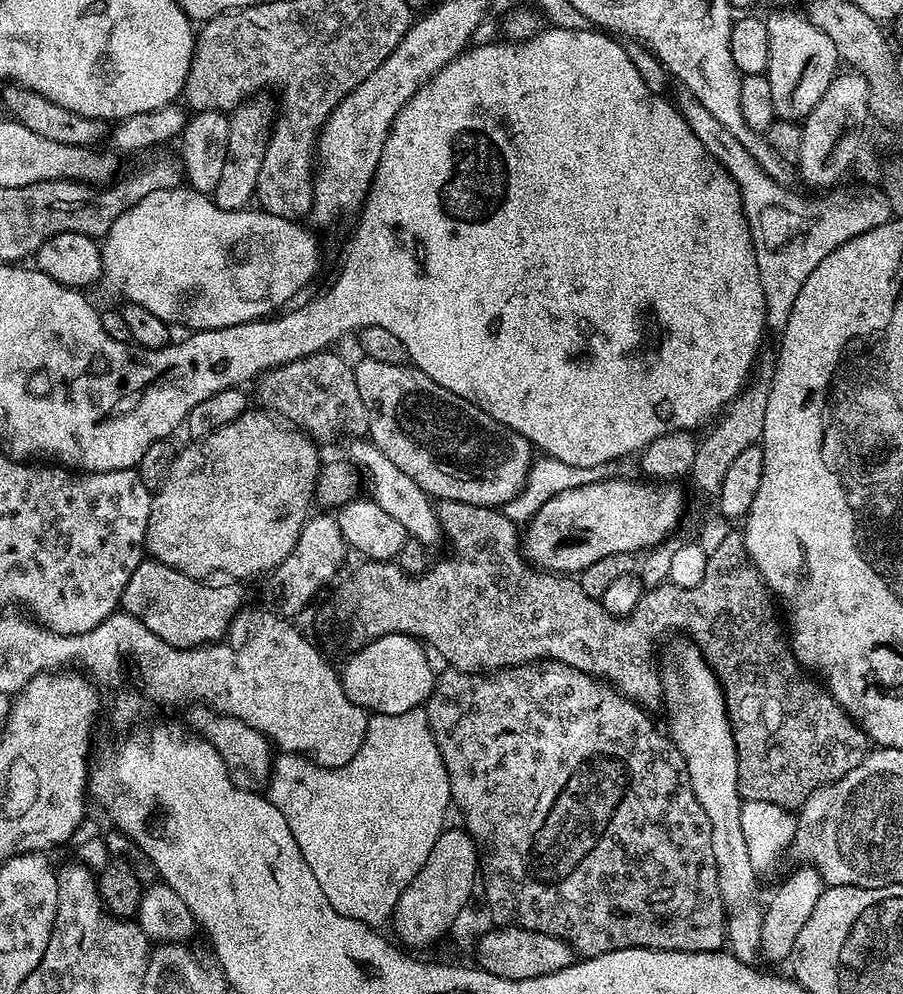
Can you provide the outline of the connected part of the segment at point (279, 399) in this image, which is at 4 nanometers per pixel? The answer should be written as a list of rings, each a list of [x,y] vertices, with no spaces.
[[[332,350],[315,352],[301,360],[271,368],[255,385],[265,409],[307,432],[317,442],[334,439],[336,431],[352,432],[348,434],[368,431],[368,415],[366,406],[362,406],[362,394],[358,394],[356,369],[334,353]]]

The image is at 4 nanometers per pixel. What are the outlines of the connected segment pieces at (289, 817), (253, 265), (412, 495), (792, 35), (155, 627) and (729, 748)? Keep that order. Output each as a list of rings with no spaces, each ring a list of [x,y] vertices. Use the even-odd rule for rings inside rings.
[[[423,706],[407,710],[402,714],[373,715],[369,719],[366,738],[362,742],[358,754],[354,754],[354,758],[341,768],[321,768],[319,764],[313,764],[306,756],[277,755],[272,761],[272,775],[266,785],[266,795],[271,804],[278,806],[278,810],[282,810],[282,818],[286,818],[286,826],[290,826],[290,834],[294,834],[294,842],[298,842],[298,850],[302,850],[302,858],[306,858],[306,866],[310,866],[314,878],[318,878],[318,886],[322,886],[322,894],[326,894],[330,906],[334,906],[334,910],[338,910],[338,914],[342,914],[346,918],[354,918],[358,922],[373,926],[384,926],[389,923],[402,890],[406,890],[406,886],[410,886],[414,874],[418,874],[418,870],[422,870],[426,857],[430,855],[430,850],[434,850],[434,842],[446,827],[444,815],[447,814],[448,808],[450,809],[452,799],[446,766],[442,762],[442,754],[434,742],[434,734],[430,730],[428,715]]]
[[[190,186],[154,190],[154,194],[146,194],[146,198],[142,198],[142,202],[138,202],[133,208],[126,210],[126,214],[118,217],[114,226],[110,226],[110,230],[102,237],[100,253],[104,259],[104,276],[125,296],[123,299],[127,303],[142,306],[146,310],[150,310],[150,314],[158,314],[158,318],[165,320],[169,326],[181,324],[182,327],[188,328],[184,330],[205,332],[271,317],[277,310],[285,307],[283,304],[287,300],[294,299],[315,278],[316,271],[320,268],[320,244],[310,229],[303,228],[303,223],[278,218],[263,210],[252,211],[248,208],[239,208],[229,212],[222,210],[212,201],[211,195],[195,192]]]
[[[352,438],[348,444],[348,455],[346,460],[349,465],[362,473],[363,479],[368,479],[368,488],[370,498],[378,506],[382,506],[382,510],[386,510],[386,514],[390,514],[402,525],[402,530],[406,530],[411,539],[417,540],[425,546],[441,543],[442,540],[442,521],[436,517],[436,512],[432,509],[434,505],[433,497],[422,490],[422,486],[418,486],[418,482],[414,482],[414,478],[410,478],[410,474],[402,474],[402,470],[398,470],[398,466],[394,466],[394,462],[390,462],[390,458],[386,458],[386,454],[382,454],[382,450],[378,450],[378,446],[373,444],[368,438]]]
[[[776,12],[772,17],[767,17],[766,23],[770,34],[770,62],[766,75],[770,82],[770,95],[774,97],[774,110],[779,119],[803,121],[810,110],[818,106],[822,94],[826,94],[830,82],[837,74],[838,57],[834,42],[830,42],[830,38],[826,38],[826,34],[818,30],[818,26],[811,24],[807,15],[801,13],[799,16],[796,12]]]
[[[142,560],[120,599],[123,611],[138,618],[144,626],[179,648],[201,647],[221,641],[232,626],[232,620],[245,605],[245,585],[240,582],[222,582],[220,586],[204,586],[197,577],[182,574],[157,560]]]
[[[688,646],[688,649],[676,660],[676,673],[672,676],[672,689],[666,692],[666,708],[668,704],[668,728],[670,739],[682,754],[686,768],[690,774],[690,784],[702,810],[706,810],[706,818],[710,818],[712,845],[714,846],[714,862],[718,870],[718,890],[724,899],[726,913],[726,944],[733,956],[744,964],[751,965],[753,959],[760,956],[762,942],[762,900],[756,897],[756,880],[758,874],[754,866],[750,866],[750,853],[746,847],[746,837],[742,834],[742,818],[740,817],[741,798],[738,790],[738,754],[732,733],[732,723],[728,721],[728,707],[724,705],[724,692],[720,681],[712,672],[712,667],[704,661],[699,649]]]

